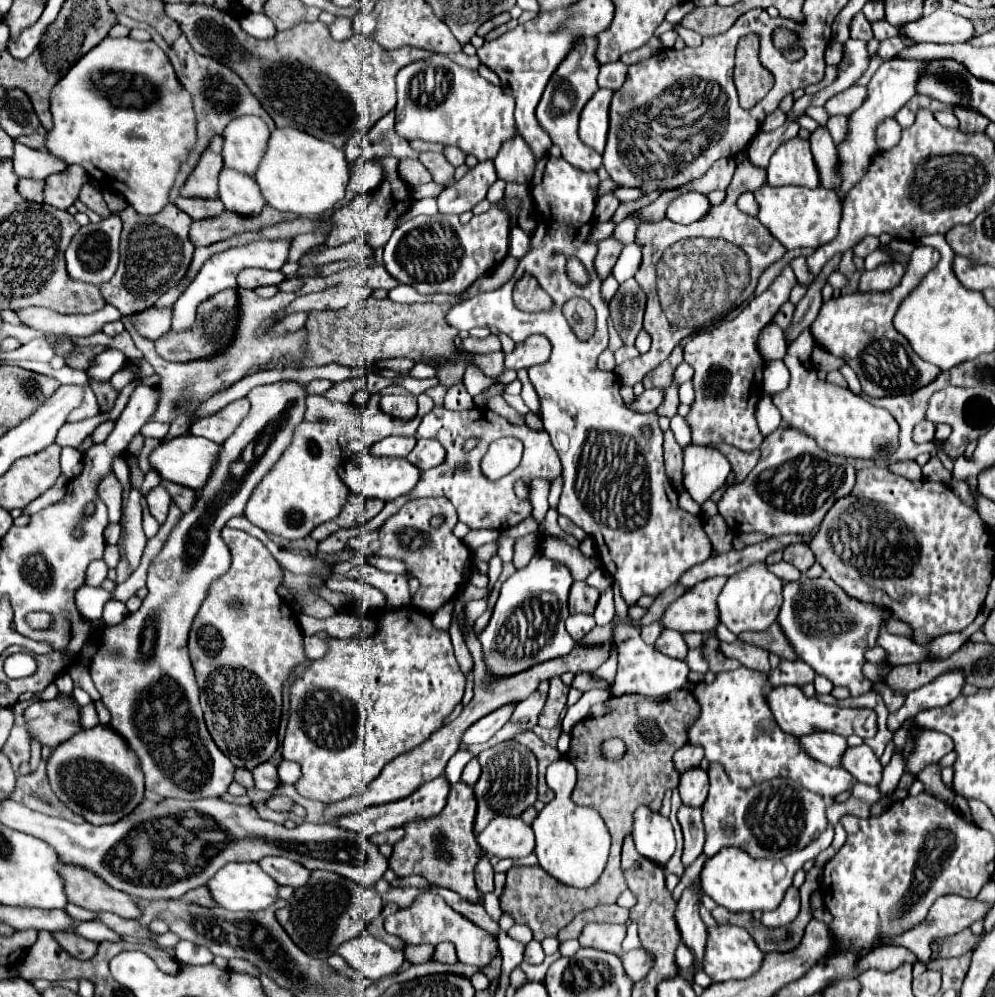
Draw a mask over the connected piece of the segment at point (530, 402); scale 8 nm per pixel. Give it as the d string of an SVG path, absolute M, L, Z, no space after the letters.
M519 369L519 371L517 371L517 375L519 375L521 383L523 383L521 397L523 397L525 405L527 405L527 407L529 407L533 413L539 413L539 401L537 401L537 393L535 393L535 389L533 389L533 385L531 385L529 377L527 377L527 369Z

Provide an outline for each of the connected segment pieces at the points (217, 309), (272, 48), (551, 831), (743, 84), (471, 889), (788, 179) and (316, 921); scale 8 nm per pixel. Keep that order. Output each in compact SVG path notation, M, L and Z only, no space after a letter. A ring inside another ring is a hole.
M227 289L199 305L197 323L193 329L189 329L185 333L169 331L163 337L159 337L159 341L155 341L157 353L167 361L191 361L191 359L209 357L229 343L229 339L233 337L233 331L235 331L235 323L237 323L237 291Z
M173 3L165 5L165 13L179 23L197 53L227 65L245 81L277 127L301 129L335 147L343 147L355 131L367 133L375 121L395 109L395 73L403 65L431 57L429 51L415 47L387 51L375 45L371 35L335 41L321 21L303 21L263 41L247 35L233 15L209 5Z
M565 757L547 767L545 779L549 789L555 793L555 799L539 811L531 825L535 833L535 855L539 865L565 885L591 887L601 877L609 857L611 837L607 833L605 821L595 809L583 809L571 801L569 795L575 787L575 767Z
M746 35L738 42L735 56L735 87L743 109L753 109L771 89L771 73L759 61L759 37Z
M461 781L452 785L447 805L443 807L443 811L439 815L403 825L405 837L393 847L393 855L389 857L389 867L395 871L397 877L421 875L429 883L447 887L471 903L481 903L481 893L479 893L479 889L475 889L475 879L473 879L473 867L475 867L475 863L479 859L479 851L481 851L481 847L477 845L475 835L473 835L475 809L477 809L477 803L473 797L473 788ZM437 849L451 851L451 861L443 863L443 861L435 859Z
M791 139L777 147L767 167L767 183L771 187L779 185L801 185L815 189L819 187L819 171L809 151L809 141Z
M311 871L309 883L295 889L293 907L289 901L287 907L277 911L277 921L299 949L325 961L329 955L337 953L337 947L343 941L357 937L381 911L383 899L375 889L359 887L355 881L331 871Z

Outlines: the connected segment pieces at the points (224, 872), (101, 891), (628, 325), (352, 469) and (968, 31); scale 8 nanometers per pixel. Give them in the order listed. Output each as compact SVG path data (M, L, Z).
M227 863L209 879L207 887L217 905L229 911L261 911L271 907L279 897L279 883L273 881L273 877L267 877L267 873L259 869L259 863Z
M59 859L59 877L63 877L67 899L83 909L109 911L125 919L141 915L131 895L111 889L103 879L95 877L95 873L87 873L87 869L67 865Z
M629 279L619 285L609 309L619 337L625 345L631 347L635 343L637 333L641 331L645 311L645 293L635 279Z
M357 453L357 455L349 455L347 459L343 459L343 463L339 465L339 475L353 493L381 499L381 501L393 501L401 497L403 493L409 493L419 483L421 471L415 465L411 465L407 459L373 457L371 453Z
M937 9L929 17L921 17L905 25L905 37L909 37L915 43L921 41L963 43L973 39L973 35L975 35L975 25L971 19L943 9Z

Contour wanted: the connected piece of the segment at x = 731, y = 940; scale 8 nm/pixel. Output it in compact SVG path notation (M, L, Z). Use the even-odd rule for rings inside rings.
M717 925L709 929L709 939L705 947L705 957L703 957L703 971L713 979L713 981L729 981L729 979L747 979L755 975L761 965L763 965L765 953L755 945L753 937L743 929L735 925Z

